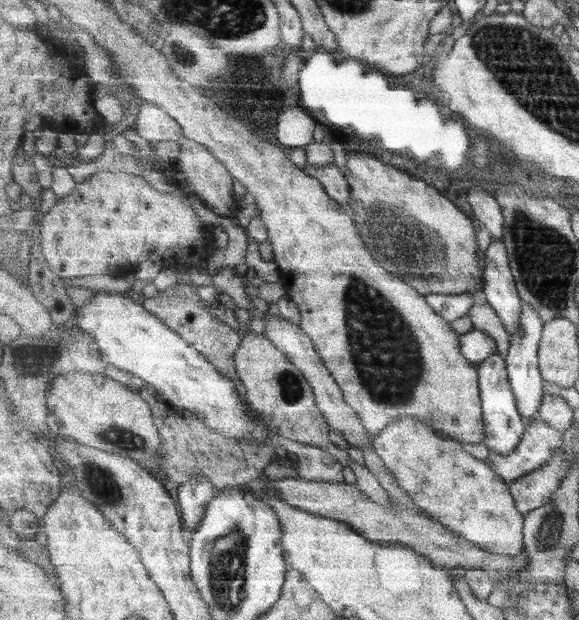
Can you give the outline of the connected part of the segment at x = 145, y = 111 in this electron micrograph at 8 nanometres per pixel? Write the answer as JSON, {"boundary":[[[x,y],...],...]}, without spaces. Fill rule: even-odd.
{"boundary":[[[144,101],[136,118],[136,132],[149,142],[172,140],[179,142],[183,127],[164,108]]]}

